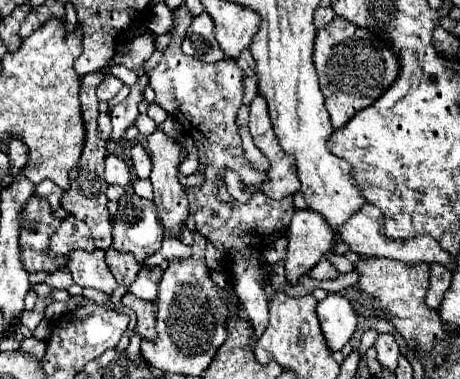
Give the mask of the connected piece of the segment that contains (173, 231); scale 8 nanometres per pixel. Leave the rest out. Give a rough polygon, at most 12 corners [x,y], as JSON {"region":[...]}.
{"region":[[159,128],[147,136],[151,184],[165,238],[189,216],[177,180],[181,148]]}

